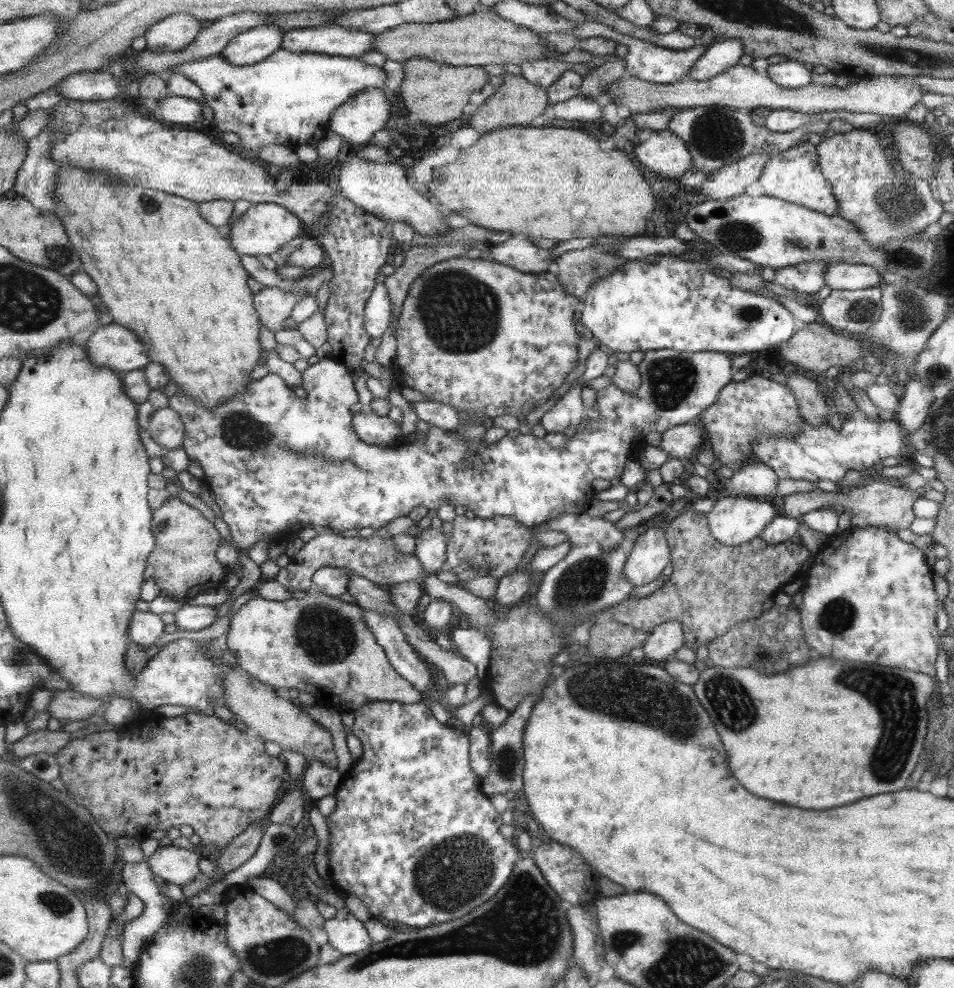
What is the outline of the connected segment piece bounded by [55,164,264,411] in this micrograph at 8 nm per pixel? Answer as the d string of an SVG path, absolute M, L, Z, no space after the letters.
M66 164L61 166L62 172L58 174L57 187L55 187L56 201L58 202L57 214L64 222L71 242L75 244L79 256L83 256L83 270L91 274L98 284L98 296L106 308L113 322L122 324L125 328L133 331L138 338L146 345L150 362L158 362L165 367L171 382L178 387L178 394L186 395L189 399L195 399L197 403L203 404L207 411L219 407L219 403L227 403L235 399L237 395L247 393L247 386L253 383L253 370L259 366L261 354L263 354L262 321L258 309L254 303L253 290L249 288L249 276L247 269L242 263L242 256L233 248L229 238L213 224L209 224L199 212L198 203L194 200L187 200L182 196L173 196L159 190L143 188L121 188L119 184L115 186L113 180L107 176L106 172L77 168Z

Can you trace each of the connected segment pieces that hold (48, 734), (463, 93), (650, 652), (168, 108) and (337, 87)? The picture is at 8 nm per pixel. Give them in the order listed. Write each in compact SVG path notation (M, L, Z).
M43 729L27 734L22 739L19 739L10 746L10 751L14 756L14 760L24 759L40 752L55 755L56 752L59 752L70 742L69 733L65 733L61 729L58 731Z
M423 57L406 60L402 63L402 70L404 79L397 92L405 102L404 106L409 117L425 126L443 124L443 122L459 118L462 114L467 114L469 94L479 92L480 88L487 83L488 77L482 67L455 67L449 64L439 64Z
M675 621L658 624L642 644L644 658L649 662L663 663L672 658L675 650L683 646L681 625Z
M169 96L157 103L154 116L166 124L193 124L203 118L203 105L190 98Z
M280 49L268 59L253 66L233 66L221 55L210 56L203 60L184 62L171 73L183 73L206 94L208 105L213 112L215 131L233 132L240 136L249 155L256 156L267 146L278 144L295 148L310 144L317 146L327 138L330 122L335 109L365 87L381 87L387 76L381 67L371 67L360 62L357 57L329 56L318 53L293 53Z

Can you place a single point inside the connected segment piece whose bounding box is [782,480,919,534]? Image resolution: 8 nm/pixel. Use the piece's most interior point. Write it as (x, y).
(872, 503)

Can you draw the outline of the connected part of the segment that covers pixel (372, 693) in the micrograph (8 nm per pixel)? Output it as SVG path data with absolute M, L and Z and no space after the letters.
M310 591L303 599L292 598L283 602L267 600L261 596L250 599L232 616L227 632L227 645L228 652L232 653L234 659L236 659L236 664L257 680L270 684L275 688L296 688L302 692L309 692L315 697L316 704L336 709L338 712L355 712L358 708L375 701L399 701L403 704L413 704L423 700L423 694L410 681L400 676L391 665L385 649L377 642L377 637L369 630L368 624L364 621L362 607L357 603L341 601L337 597Z

